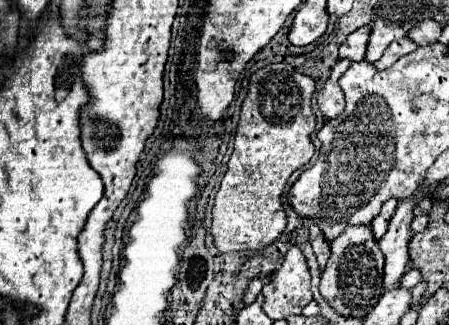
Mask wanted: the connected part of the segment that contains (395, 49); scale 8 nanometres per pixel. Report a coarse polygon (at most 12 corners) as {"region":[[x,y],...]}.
{"region":[[408,37],[396,39],[374,63],[378,71],[416,51]]}

